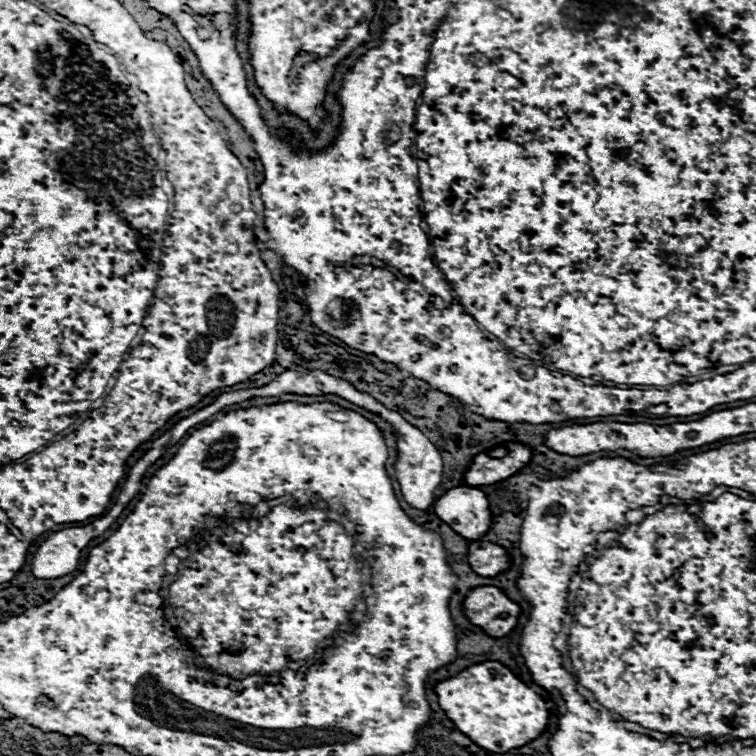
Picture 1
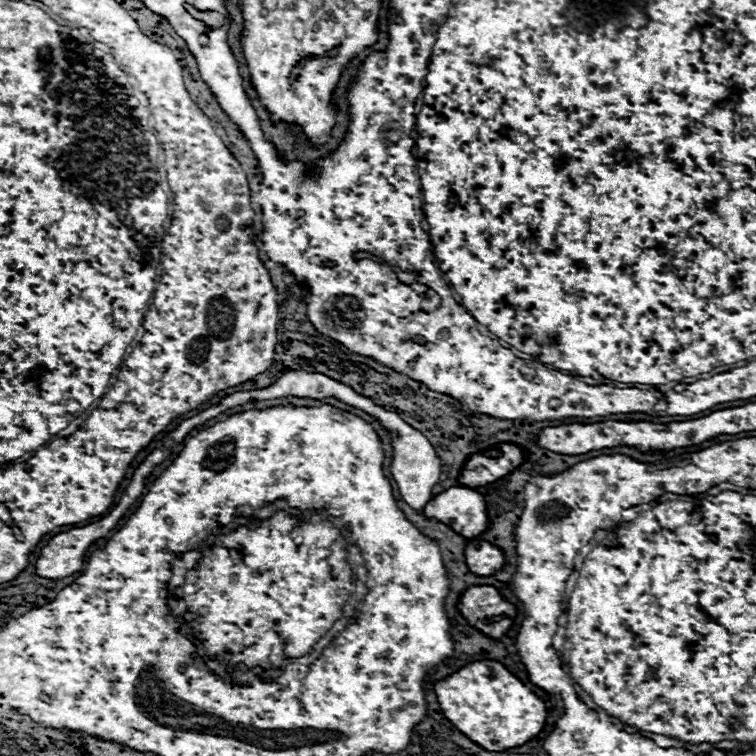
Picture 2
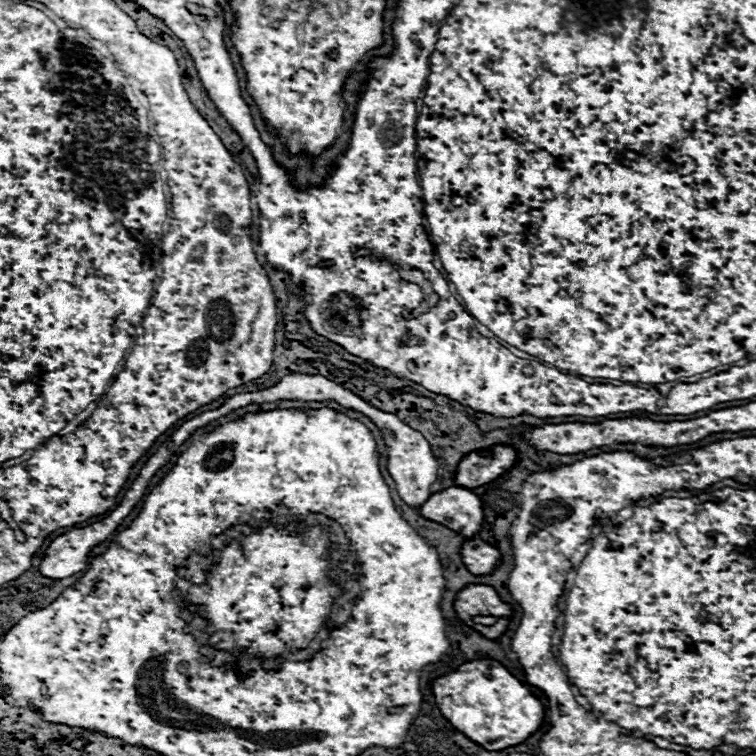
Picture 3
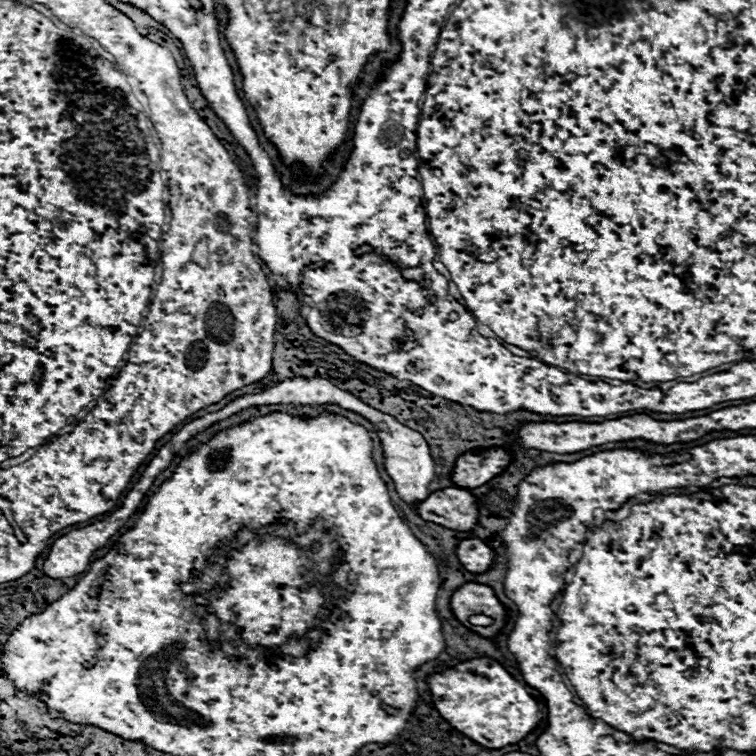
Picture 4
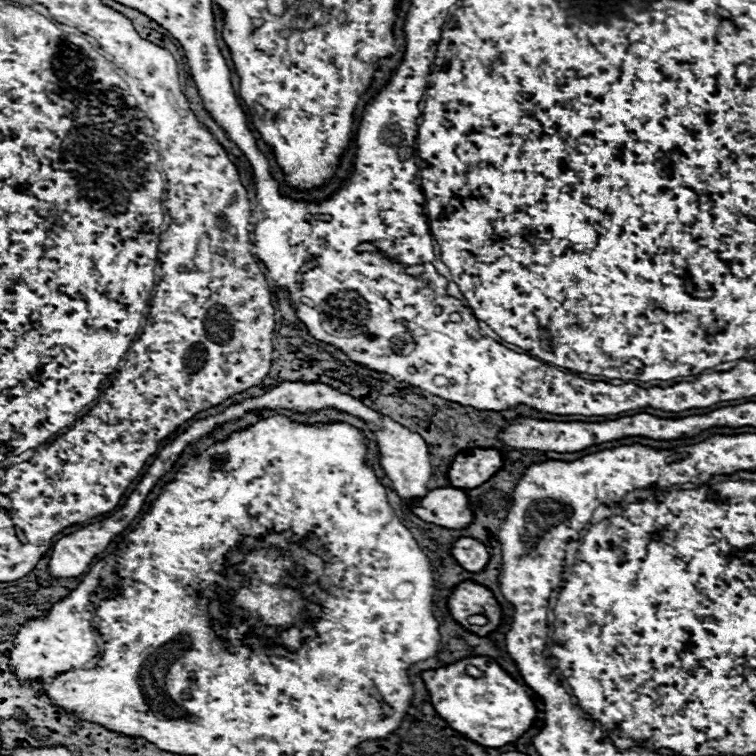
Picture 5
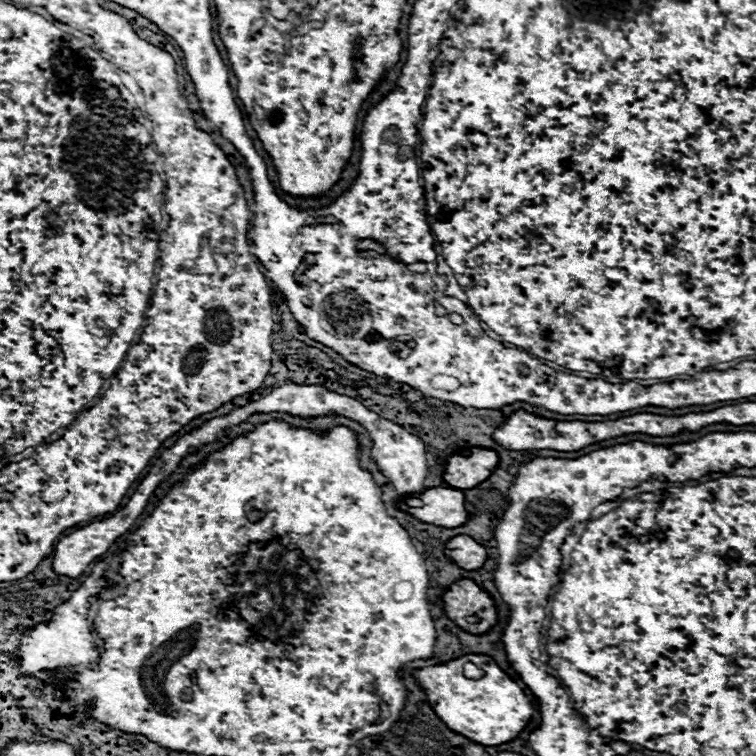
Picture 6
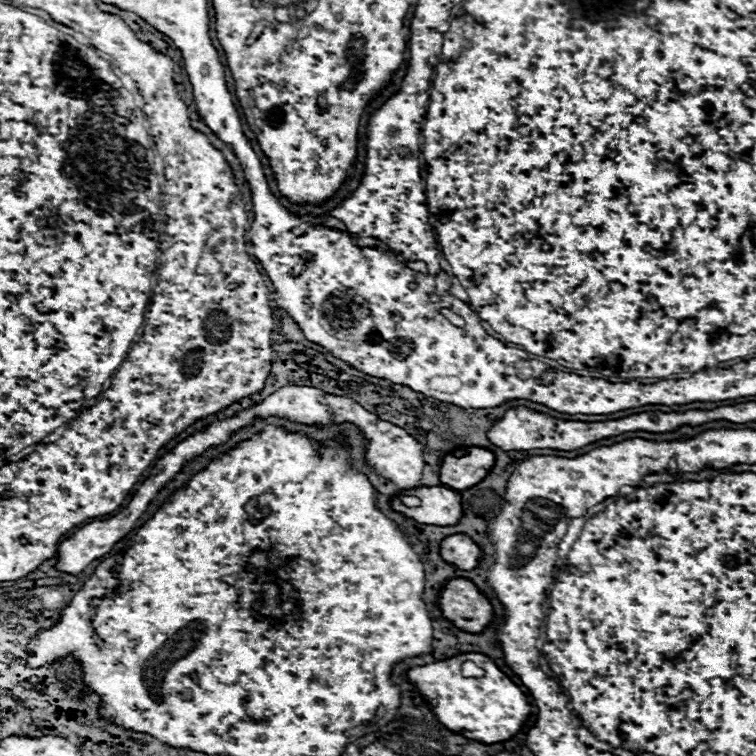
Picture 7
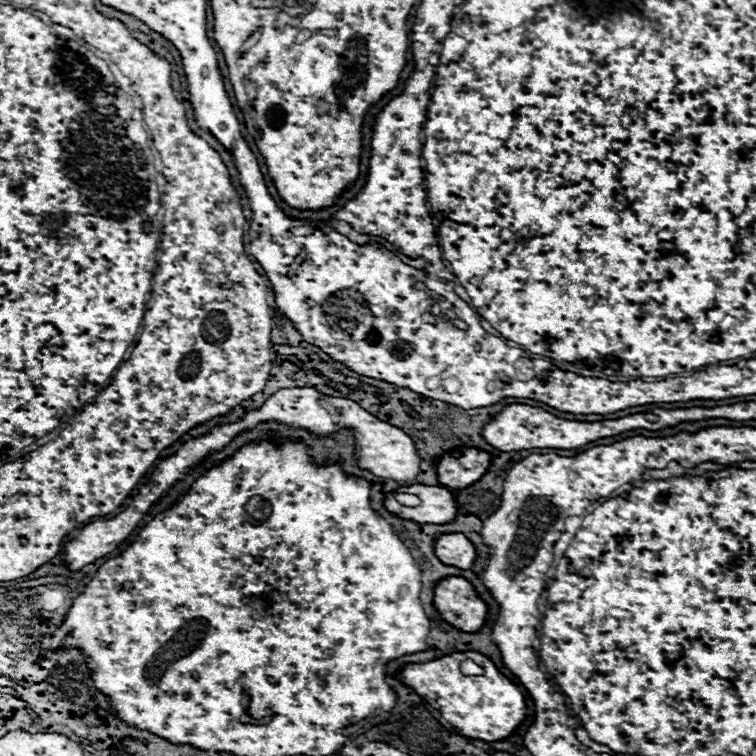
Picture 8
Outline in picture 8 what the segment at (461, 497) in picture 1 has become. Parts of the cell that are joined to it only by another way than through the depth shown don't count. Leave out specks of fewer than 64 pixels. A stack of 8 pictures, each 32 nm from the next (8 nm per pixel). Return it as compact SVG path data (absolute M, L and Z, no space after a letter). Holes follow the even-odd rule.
M406 486L406 488L398 488L398 492L406 492L406 494L414 494L420 498L420 506L408 508L404 504L400 504L394 494L386 496L386 508L406 520L414 520L414 522L442 522L448 524L452 520L456 520L458 516L458 504L454 494L444 488L444 486Z

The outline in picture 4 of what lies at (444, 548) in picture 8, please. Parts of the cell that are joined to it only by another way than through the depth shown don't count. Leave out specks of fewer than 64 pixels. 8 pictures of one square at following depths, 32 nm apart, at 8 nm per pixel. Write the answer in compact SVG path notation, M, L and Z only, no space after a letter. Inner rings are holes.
M464 538L458 544L456 554L458 554L460 562L464 564L464 568L472 574L488 572L496 558L496 552L488 544L484 544L482 540L476 540L476 538Z

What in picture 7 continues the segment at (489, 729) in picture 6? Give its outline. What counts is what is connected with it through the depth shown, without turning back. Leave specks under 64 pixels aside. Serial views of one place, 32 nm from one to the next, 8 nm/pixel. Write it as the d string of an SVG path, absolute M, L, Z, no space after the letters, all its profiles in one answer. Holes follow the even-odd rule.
M460 654L436 664L416 666L408 672L410 682L422 692L428 700L428 706L434 710L436 718L452 732L458 732L470 740L482 744L498 744L510 740L514 734L520 732L528 716L532 714L532 706L528 704L526 694L514 684L486 654ZM472 660L476 666L486 670L482 678L464 678L462 676L462 662Z

